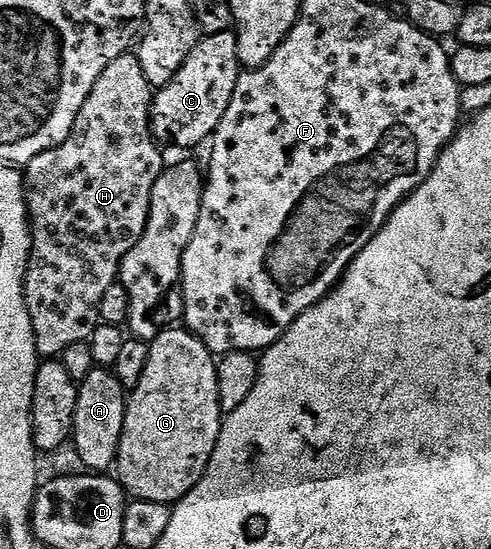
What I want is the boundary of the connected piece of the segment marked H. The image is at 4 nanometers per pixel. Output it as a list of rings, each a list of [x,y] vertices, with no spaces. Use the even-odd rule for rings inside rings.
[[[128,52],[117,56],[108,64],[105,72],[101,72],[101,76],[93,84],[81,112],[77,116],[75,127],[71,130],[71,135],[65,140],[65,144],[41,152],[41,156],[37,156],[27,163],[22,171],[23,199],[27,202],[27,217],[31,227],[31,255],[27,261],[27,275],[23,281],[23,295],[25,296],[25,304],[29,308],[29,320],[33,324],[35,347],[44,359],[54,359],[56,356],[62,355],[63,350],[69,348],[71,344],[87,342],[91,339],[96,326],[101,322],[105,292],[109,292],[110,286],[117,282],[119,265],[123,262],[123,257],[127,255],[129,248],[133,248],[133,244],[137,244],[137,240],[141,240],[141,236],[145,232],[145,224],[149,220],[153,184],[157,184],[157,180],[165,169],[162,154],[164,151],[151,134],[152,97],[153,88],[141,68],[138,53]]]

